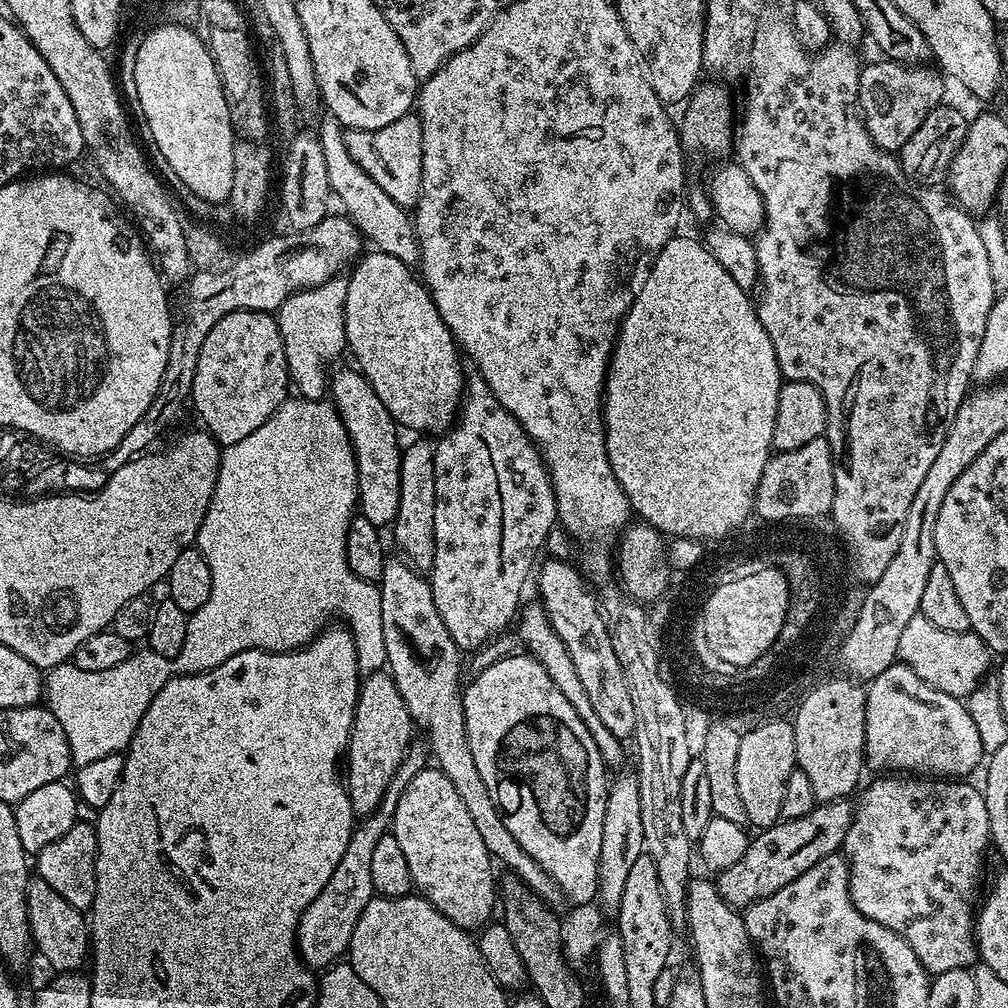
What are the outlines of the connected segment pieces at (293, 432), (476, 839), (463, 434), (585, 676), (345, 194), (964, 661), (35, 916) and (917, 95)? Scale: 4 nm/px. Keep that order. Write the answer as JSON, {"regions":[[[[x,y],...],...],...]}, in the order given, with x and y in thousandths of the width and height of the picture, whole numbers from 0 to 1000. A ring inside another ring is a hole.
{"regions":[[[[287,395],[281,401],[278,401],[276,407],[272,407],[272,411],[268,411],[268,415],[264,415],[264,419],[260,419],[260,423],[256,423],[256,427],[252,427],[252,431],[244,431],[244,435],[240,435],[240,438],[227,440],[219,447],[212,490],[208,494],[208,502],[204,506],[202,517],[196,526],[192,541],[200,550],[200,554],[204,554],[204,562],[208,562],[208,573],[210,574],[208,593],[204,597],[204,601],[196,601],[196,605],[188,610],[187,620],[185,621],[185,637],[181,637],[179,648],[167,654],[150,645],[142,645],[143,647],[135,645],[125,653],[125,657],[121,657],[109,665],[93,665],[92,667],[77,665],[77,661],[73,661],[70,657],[64,657],[47,664],[43,693],[46,695],[47,703],[62,718],[65,735],[68,736],[68,748],[72,759],[88,758],[94,754],[105,752],[114,746],[122,747],[141,716],[141,708],[145,708],[149,696],[153,696],[153,688],[157,688],[157,685],[161,685],[161,681],[171,670],[188,671],[193,667],[212,665],[212,661],[220,661],[220,657],[224,657],[224,653],[232,653],[232,649],[240,649],[249,643],[259,643],[265,647],[290,647],[294,643],[301,643],[302,640],[308,638],[312,632],[322,625],[326,618],[324,615],[328,611],[338,611],[342,615],[338,616],[349,628],[358,668],[375,667],[384,660],[383,637],[379,633],[377,584],[374,580],[355,573],[343,558],[343,530],[349,513],[355,504],[353,495],[355,466],[353,465],[353,452],[349,448],[349,439],[345,434],[345,428],[339,419],[339,415],[333,410],[332,401],[328,399],[299,399],[297,396],[294,396],[295,398],[293,396]]],[[[426,760],[420,762],[415,768],[411,768],[407,780],[403,780],[403,784],[399,784],[399,792],[395,792],[395,804],[391,804],[391,812],[389,813],[387,823],[391,827],[391,831],[395,831],[399,843],[403,847],[403,856],[407,858],[407,871],[412,884],[420,889],[421,892],[427,894],[439,909],[446,911],[446,915],[450,915],[455,921],[461,923],[475,923],[489,912],[488,900],[491,897],[493,900],[494,897],[494,873],[493,870],[488,870],[488,860],[490,860],[488,848],[482,843],[482,835],[478,835],[478,830],[474,828],[474,822],[471,821],[470,815],[466,813],[466,808],[462,805],[462,800],[458,797],[457,790],[450,785],[446,772],[442,772],[442,768],[438,768],[436,762]]],[[[474,371],[463,374],[456,412],[434,437],[437,438],[431,440],[433,545],[427,568],[431,601],[435,601],[435,609],[438,609],[438,617],[442,617],[442,625],[446,625],[453,643],[475,645],[493,634],[507,615],[509,618],[513,614],[518,602],[516,586],[524,570],[525,575],[529,570],[532,547],[539,545],[542,530],[554,520],[552,495],[536,445]]],[[[544,554],[541,557],[540,561],[535,561],[534,570],[531,572],[532,583],[536,586],[535,598],[539,599],[546,613],[546,621],[550,621],[562,645],[565,645],[565,657],[569,657],[569,665],[573,665],[573,674],[581,684],[585,700],[589,700],[589,708],[593,708],[597,720],[601,720],[605,728],[609,728],[617,736],[622,735],[622,730],[624,733],[631,729],[629,695],[625,693],[625,681],[617,669],[613,649],[609,649],[609,641],[605,637],[603,617],[597,606],[596,596],[592,588],[590,591],[586,587],[588,584],[574,563],[566,563],[563,556]]],[[[327,113],[318,114],[317,117],[315,138],[319,145],[319,154],[323,157],[323,177],[327,177],[330,195],[334,199],[337,197],[338,204],[342,206],[338,207],[346,217],[353,219],[353,225],[357,227],[364,239],[366,237],[369,240],[370,247],[387,252],[400,262],[416,263],[417,241],[413,238],[413,223],[410,215],[399,204],[395,204],[395,200],[391,200],[391,196],[387,196],[387,192],[383,192],[383,188],[379,188],[379,185],[375,185],[375,181],[371,181],[371,177],[367,177],[367,173],[363,173],[363,169],[359,169],[359,165],[355,165],[355,161],[351,161],[351,157],[347,157],[347,149],[343,149],[343,141],[341,140],[343,130],[341,124],[336,123]]],[[[915,610],[903,613],[895,633],[891,636],[892,654],[902,659],[907,669],[911,669],[911,673],[938,685],[948,685],[951,679],[957,679],[957,684],[965,684],[981,670],[980,651],[982,652],[981,643],[967,627],[931,625],[927,617],[923,617]]],[[[29,868],[26,879],[26,907],[33,941],[53,960],[52,964],[75,964],[84,959],[89,948],[89,913],[80,902],[69,899],[42,870]]],[[[872,59],[866,63],[858,63],[853,68],[853,114],[857,116],[857,124],[865,140],[880,151],[889,153],[895,145],[899,145],[899,141],[903,141],[903,133],[907,133],[907,129],[919,121],[919,113],[934,106],[936,99],[933,98],[937,95],[938,79],[925,65]]]]}

